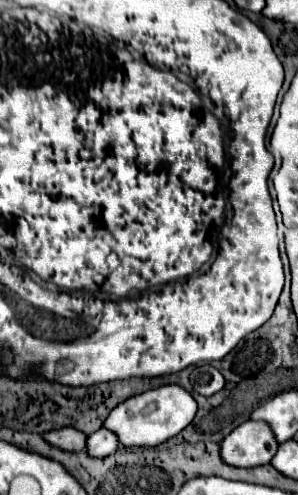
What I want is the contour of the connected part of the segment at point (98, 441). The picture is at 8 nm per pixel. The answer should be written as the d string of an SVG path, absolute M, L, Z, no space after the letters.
M98 429L96 433L88 435L88 439L86 439L86 453L88 453L88 457L102 459L102 457L112 455L116 449L118 449L116 439L106 429Z

